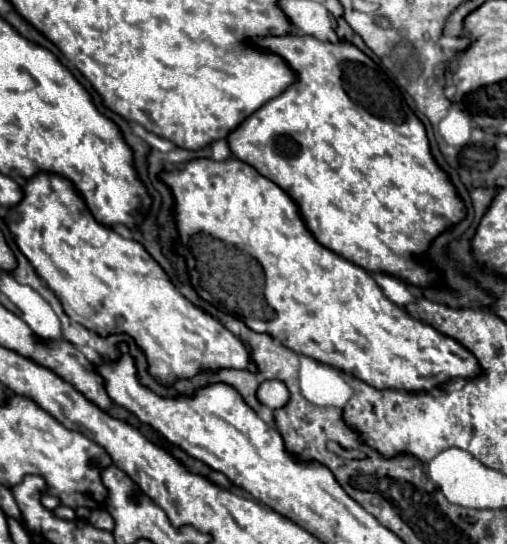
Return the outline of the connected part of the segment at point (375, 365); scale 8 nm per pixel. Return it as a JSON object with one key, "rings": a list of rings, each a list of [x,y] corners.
{"rings":[[[193,159],[185,165],[185,169],[179,169],[179,171],[169,171],[169,173],[163,173],[161,179],[171,187],[173,195],[175,195],[175,201],[177,201],[177,227],[179,227],[179,235],[181,235],[181,241],[189,245],[191,253],[195,255],[197,259],[197,269],[201,273],[201,287],[209,293],[209,299],[211,303],[219,309],[219,311],[225,311],[229,315],[235,315],[239,317],[241,321],[245,321],[247,327],[251,327],[253,331],[259,331],[259,333],[269,333],[271,337],[283,341],[283,345],[287,345],[289,349],[293,349],[295,353],[303,353],[307,357],[313,357],[325,365],[331,365],[331,367],[337,367],[361,381],[365,381],[367,385],[375,387],[375,389],[397,389],[397,391],[431,391],[431,389],[437,389],[445,383],[449,383],[451,379],[459,377],[459,379],[473,379],[481,373],[481,367],[479,367],[479,361],[477,357],[465,349],[459,341],[439,333],[437,329],[433,329],[431,325],[427,325],[425,321],[421,319],[415,319],[407,313],[407,309],[391,303],[381,287],[375,283],[373,275],[367,273],[365,269],[357,267],[355,263],[339,257],[337,253],[325,249],[323,245],[319,245],[315,241],[315,237],[305,229],[305,223],[299,215],[299,209],[295,205],[295,201],[283,191],[279,189],[273,181],[269,181],[267,177],[259,175],[251,165],[243,163],[243,171],[241,171],[241,161],[239,159],[227,159],[227,161],[213,161],[213,159]]]}

